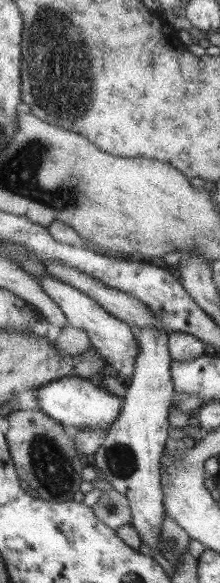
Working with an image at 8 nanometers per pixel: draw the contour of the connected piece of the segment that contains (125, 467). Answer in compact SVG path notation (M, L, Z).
M153 326L131 328L137 341L135 368L129 380L125 381L127 391L123 396L124 404L119 415L113 420L101 445L93 454L93 465L103 473L103 477L115 491L128 499L131 514L129 525L136 530L144 550L155 549L159 552L157 541L164 519L160 462L164 447L169 441L167 411L174 391L169 372L168 335Z

